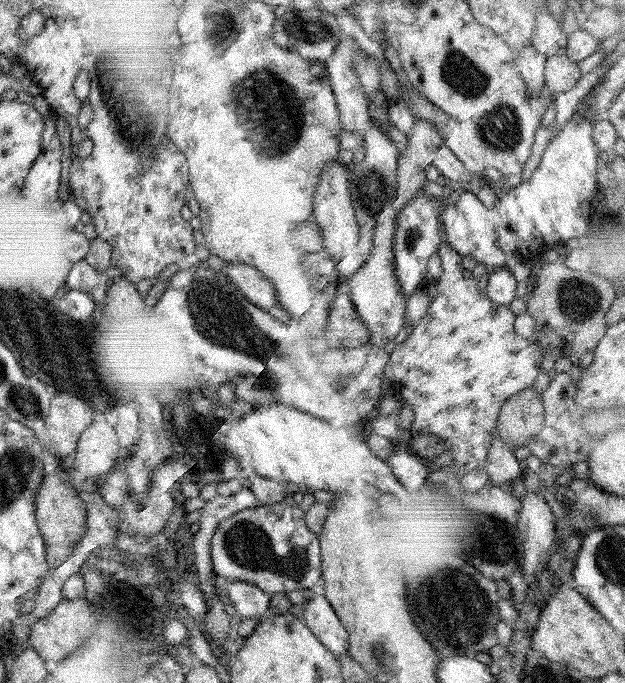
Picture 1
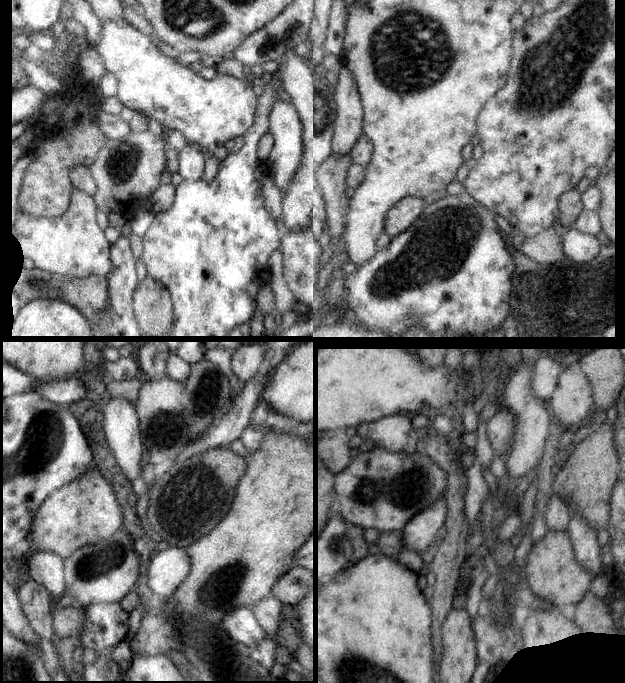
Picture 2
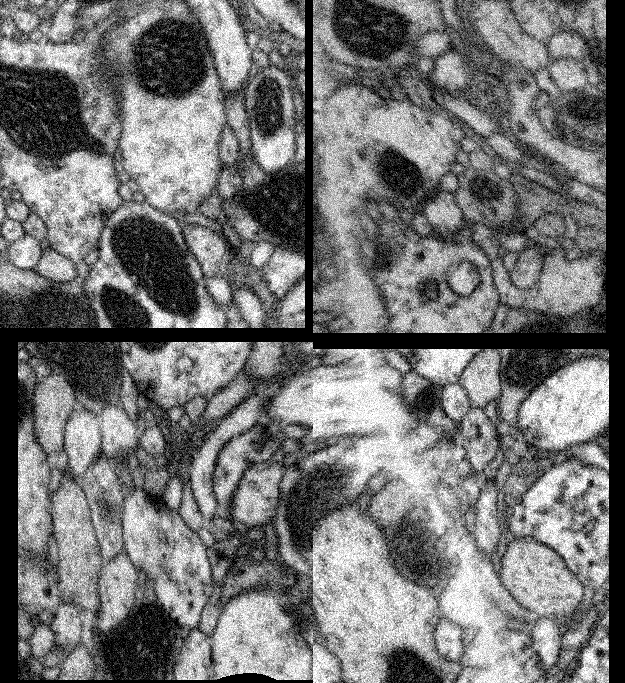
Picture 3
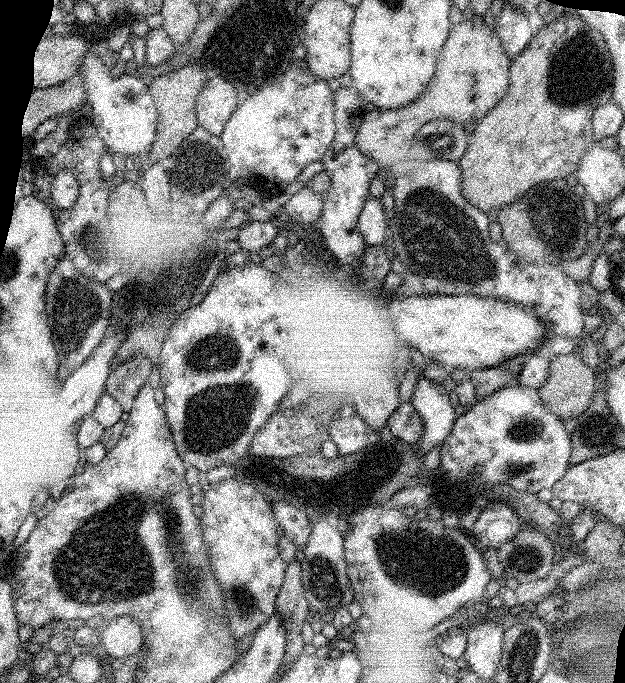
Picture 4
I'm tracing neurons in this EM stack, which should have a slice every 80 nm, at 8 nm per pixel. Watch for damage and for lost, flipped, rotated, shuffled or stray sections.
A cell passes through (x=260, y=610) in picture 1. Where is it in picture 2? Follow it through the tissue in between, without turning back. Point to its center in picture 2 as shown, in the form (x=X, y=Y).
(x=422, y=530)

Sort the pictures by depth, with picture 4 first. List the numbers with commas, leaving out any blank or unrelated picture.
4, 3, 2, 1

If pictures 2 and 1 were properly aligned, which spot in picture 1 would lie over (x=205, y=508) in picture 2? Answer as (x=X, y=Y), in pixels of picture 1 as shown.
(x=436, y=612)

